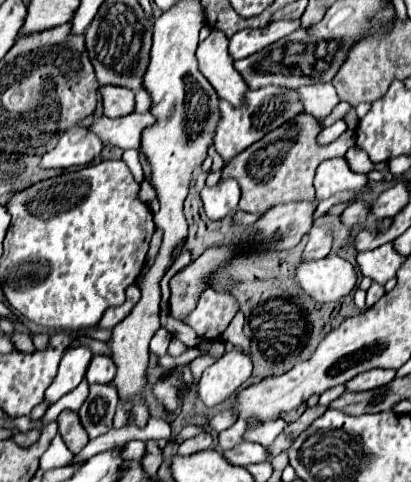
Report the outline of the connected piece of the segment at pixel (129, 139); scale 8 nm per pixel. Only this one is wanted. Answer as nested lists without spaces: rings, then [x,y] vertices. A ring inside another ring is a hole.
[[[129,114],[125,118],[99,118],[93,122],[93,130],[97,130],[99,138],[105,144],[119,148],[135,148],[141,150],[141,132],[155,124],[153,114]]]

